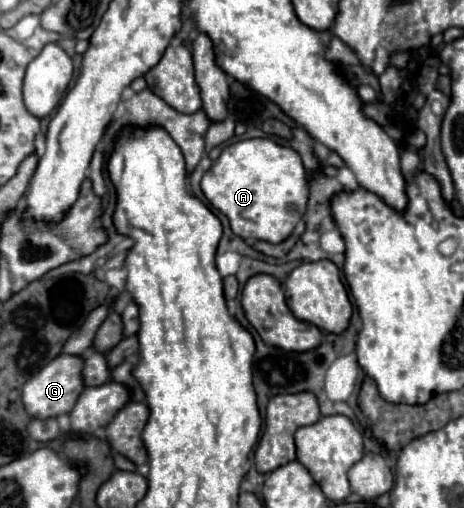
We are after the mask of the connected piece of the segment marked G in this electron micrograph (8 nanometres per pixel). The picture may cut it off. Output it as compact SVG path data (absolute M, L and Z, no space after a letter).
M60 354L58 358L54 358L50 364L46 364L46 368L38 370L22 388L22 404L26 408L26 412L30 416L36 416L40 420L48 420L48 418L56 418L60 414L68 414L80 392L84 390L84 382L82 382L82 364L84 360L80 356L68 356L68 354Z

